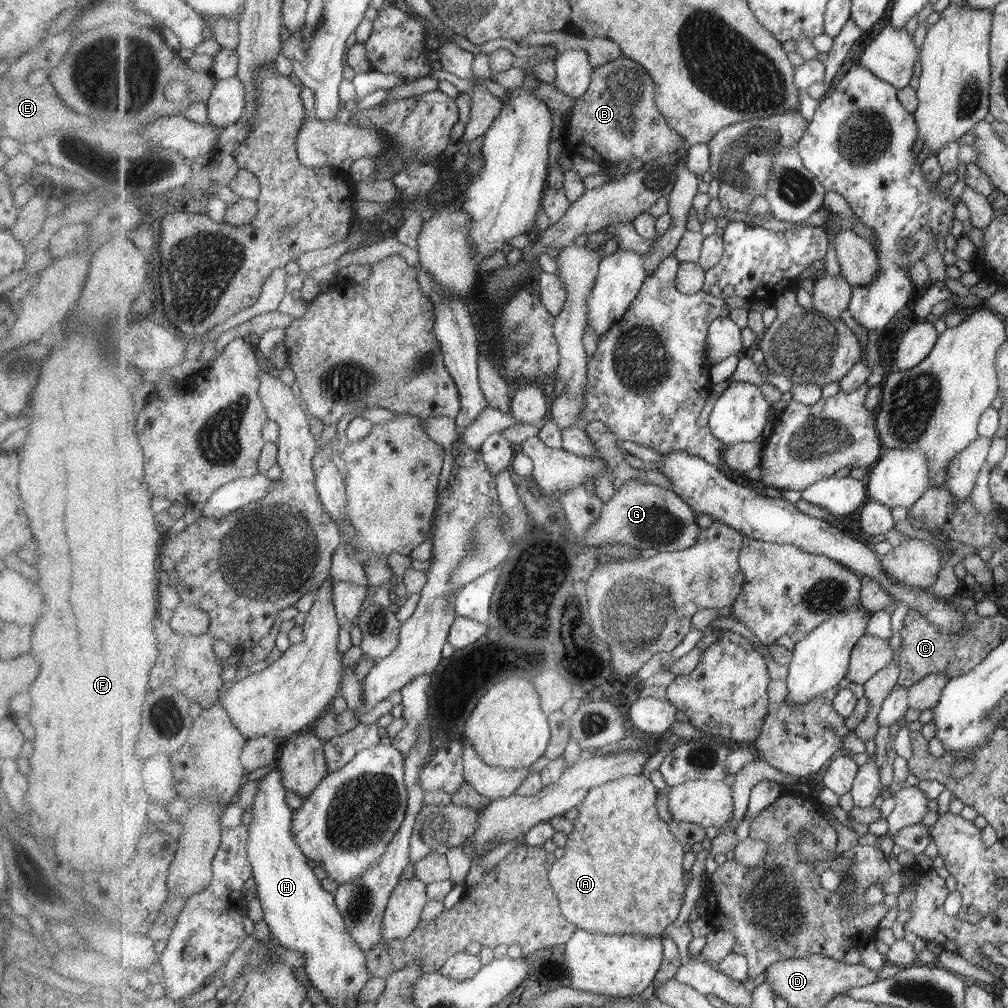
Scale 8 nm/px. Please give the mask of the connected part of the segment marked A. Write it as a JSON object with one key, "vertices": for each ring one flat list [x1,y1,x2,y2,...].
{"vertices":[[626,776,593,788,578,806,578,817,564,846,564,855,551,868,550,881,558,893,563,916,578,929,621,935,661,936,679,918,687,880,683,870,683,843,657,812,659,791,647,776]]}

